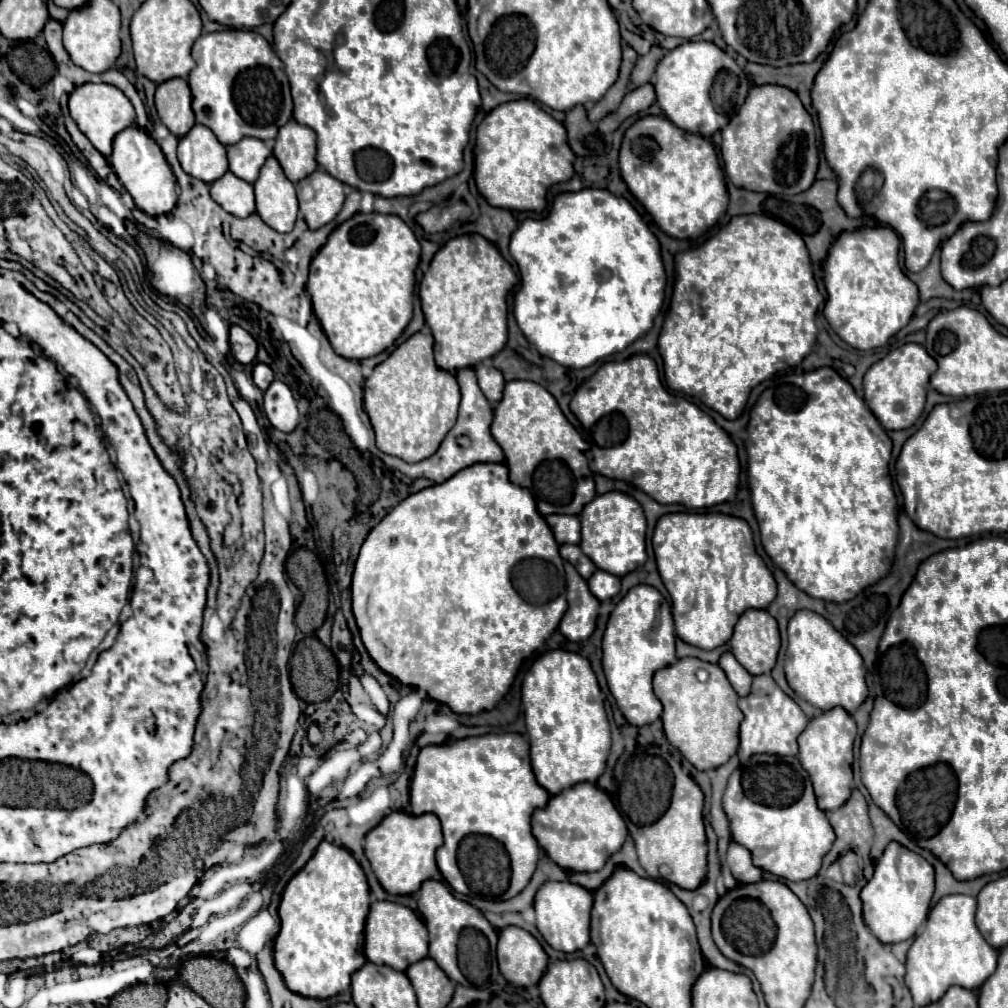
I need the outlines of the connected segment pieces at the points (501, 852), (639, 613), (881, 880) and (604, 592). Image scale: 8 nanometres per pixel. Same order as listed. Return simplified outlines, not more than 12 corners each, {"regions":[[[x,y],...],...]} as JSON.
{"regions":[[[517,733],[421,749],[443,879],[509,901],[531,881],[549,793]],[[633,587],[603,635],[603,671],[633,727],[661,717],[653,673],[677,661],[671,609]],[[889,843],[863,887],[863,921],[881,943],[927,919],[933,867]],[[595,571],[587,583],[599,601],[621,591],[621,579]]]}

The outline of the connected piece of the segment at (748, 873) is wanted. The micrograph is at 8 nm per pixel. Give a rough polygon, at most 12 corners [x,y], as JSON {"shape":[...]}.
{"shape":[[729,845],[727,865],[739,883],[757,883],[763,871],[749,849]]}

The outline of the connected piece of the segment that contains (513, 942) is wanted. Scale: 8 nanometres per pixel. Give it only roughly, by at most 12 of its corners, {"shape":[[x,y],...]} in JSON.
{"shape":[[519,927],[499,933],[501,975],[515,987],[537,985],[549,957]]}

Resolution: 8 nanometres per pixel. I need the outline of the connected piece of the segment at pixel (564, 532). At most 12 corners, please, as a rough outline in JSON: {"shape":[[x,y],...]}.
{"shape":[[547,515],[559,545],[579,545],[581,523],[575,515]]}

